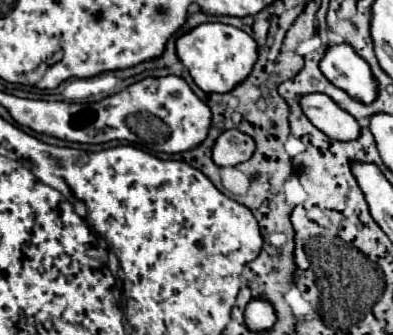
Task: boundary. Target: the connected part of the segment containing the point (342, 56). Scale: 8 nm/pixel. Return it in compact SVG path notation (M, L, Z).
M349 44L331 46L319 68L331 84L345 90L353 100L365 104L377 100L377 78L373 78L369 64Z

